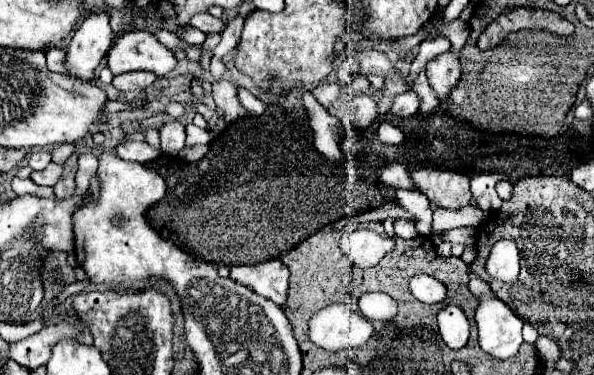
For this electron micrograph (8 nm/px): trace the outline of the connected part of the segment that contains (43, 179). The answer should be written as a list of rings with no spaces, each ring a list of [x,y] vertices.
[[[50,162],[50,166],[46,166],[46,170],[32,172],[30,180],[34,180],[38,186],[54,186],[60,180],[60,174],[62,174],[62,166]]]

